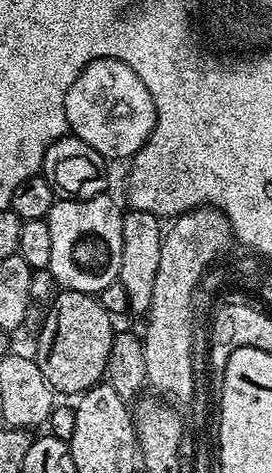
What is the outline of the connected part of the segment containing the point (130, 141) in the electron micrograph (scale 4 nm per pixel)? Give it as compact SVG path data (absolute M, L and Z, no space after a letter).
M95 59L80 72L65 95L64 114L72 135L110 161L132 159L149 140L157 121L147 86L118 59Z

